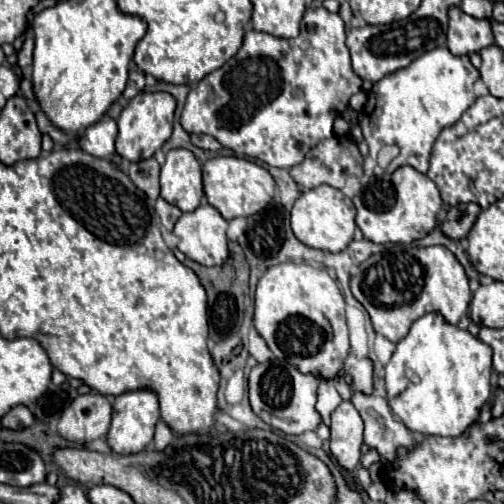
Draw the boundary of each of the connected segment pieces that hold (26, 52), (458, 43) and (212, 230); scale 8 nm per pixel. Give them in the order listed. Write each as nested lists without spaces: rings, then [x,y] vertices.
[[[28,36],[28,38],[24,40],[18,56],[16,56],[16,64],[18,64],[20,68],[26,68],[26,66],[32,64],[32,50],[34,50],[34,40],[32,40],[32,36]]]
[[[450,8],[450,28],[448,28],[448,50],[454,56],[466,56],[480,52],[494,44],[490,20],[478,20],[464,14],[460,8]]]
[[[202,204],[194,212],[182,214],[174,226],[178,250],[204,266],[224,264],[228,260],[226,228],[228,222],[220,212],[210,204]]]

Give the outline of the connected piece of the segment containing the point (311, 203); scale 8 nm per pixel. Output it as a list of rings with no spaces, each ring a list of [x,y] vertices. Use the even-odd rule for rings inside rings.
[[[318,186],[312,190],[304,190],[296,200],[292,208],[292,230],[304,246],[338,254],[352,242],[352,234],[356,230],[354,216],[354,204],[348,196],[344,196],[338,188]]]

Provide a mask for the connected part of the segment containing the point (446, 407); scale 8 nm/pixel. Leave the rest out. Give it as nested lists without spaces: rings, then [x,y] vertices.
[[[430,312],[418,318],[410,332],[396,344],[396,350],[386,364],[386,394],[394,416],[410,430],[424,436],[462,436],[480,414],[480,408],[492,394],[492,352],[488,344],[482,344],[468,330],[446,324],[442,314]]]

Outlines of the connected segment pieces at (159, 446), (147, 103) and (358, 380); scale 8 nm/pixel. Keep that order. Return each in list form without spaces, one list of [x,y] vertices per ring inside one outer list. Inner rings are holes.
[[[158,422],[158,424],[156,424],[156,434],[154,434],[152,448],[154,448],[156,452],[162,452],[162,450],[170,444],[170,440],[172,440],[172,438],[174,438],[174,434],[170,432],[170,428],[166,428],[166,424]]]
[[[140,92],[134,96],[128,106],[122,110],[118,118],[118,138],[116,138],[116,152],[122,160],[140,162],[152,158],[158,148],[170,138],[172,134],[172,120],[174,120],[176,100],[166,92]]]
[[[352,354],[348,356],[344,370],[354,378],[354,388],[362,388],[362,392],[372,394],[372,362],[370,358],[354,358]]]

